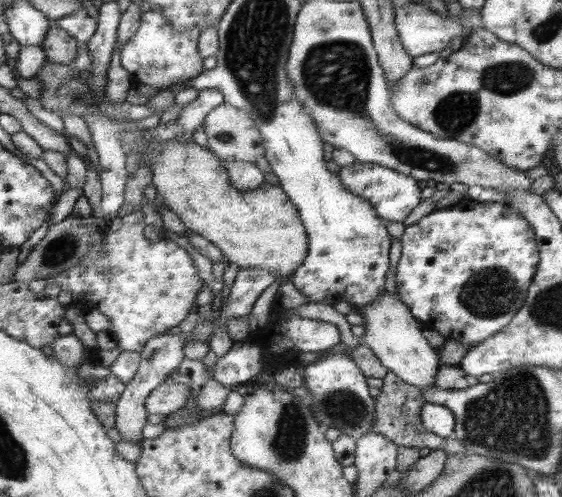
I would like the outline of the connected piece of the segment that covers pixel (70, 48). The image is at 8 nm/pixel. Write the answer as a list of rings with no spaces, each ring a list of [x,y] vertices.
[[[50,21],[41,47],[51,61],[61,65],[71,65],[76,58],[80,44],[72,35],[68,34],[67,30],[62,30],[57,22]]]

